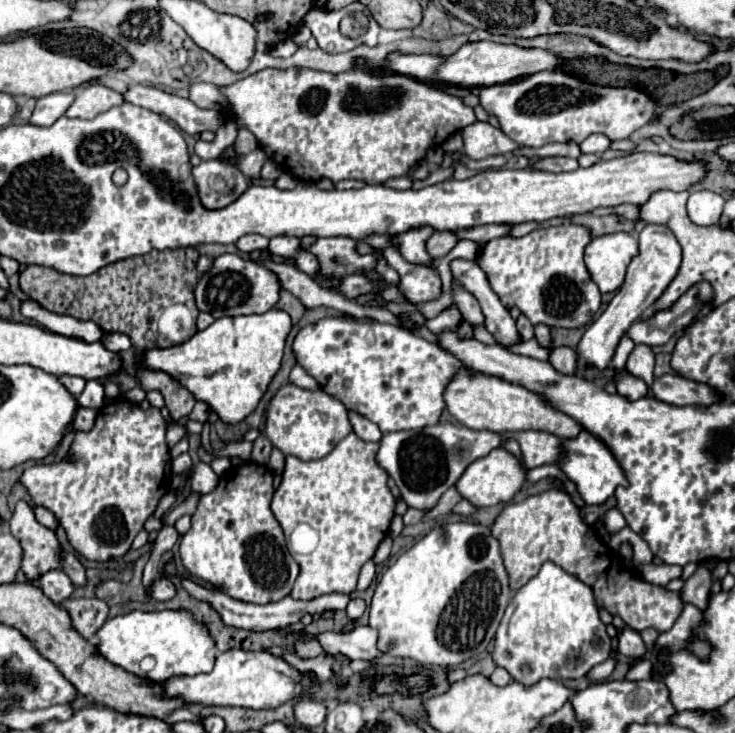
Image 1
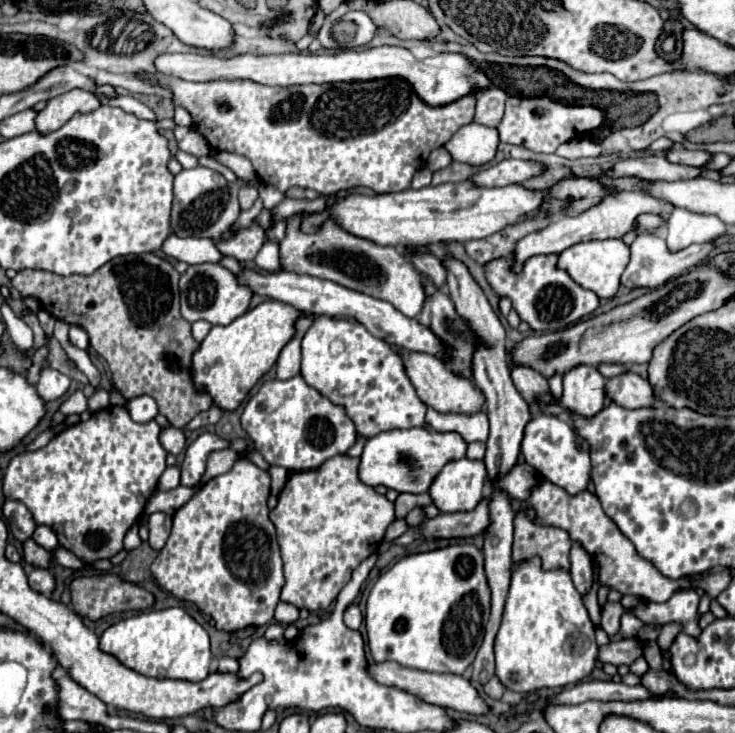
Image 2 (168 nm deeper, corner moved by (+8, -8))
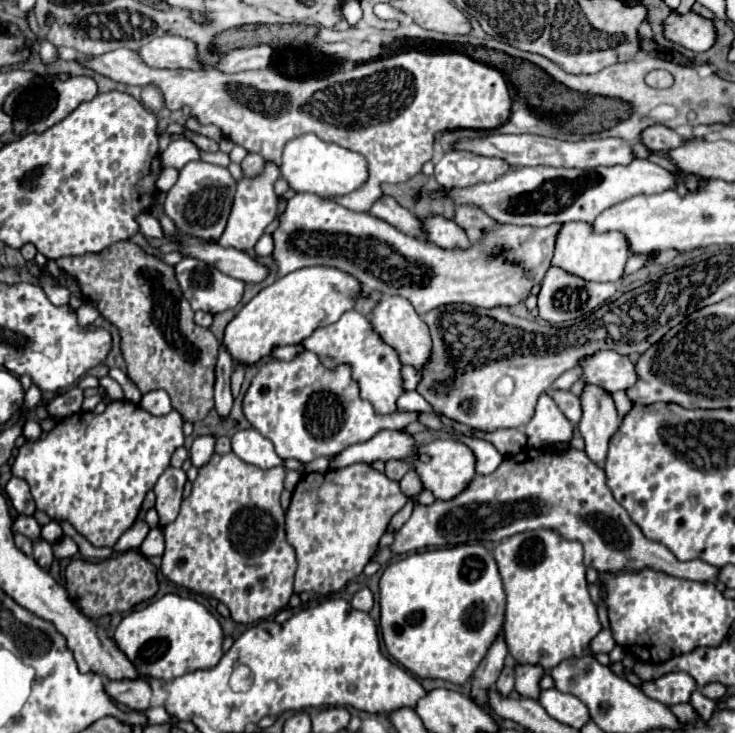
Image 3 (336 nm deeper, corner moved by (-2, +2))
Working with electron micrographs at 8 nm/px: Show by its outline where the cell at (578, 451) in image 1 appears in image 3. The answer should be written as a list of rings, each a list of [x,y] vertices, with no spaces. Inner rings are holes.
[[[542,394],[532,420],[524,426],[524,432],[528,436],[528,448],[556,450],[556,444],[570,444],[574,424],[548,394]]]

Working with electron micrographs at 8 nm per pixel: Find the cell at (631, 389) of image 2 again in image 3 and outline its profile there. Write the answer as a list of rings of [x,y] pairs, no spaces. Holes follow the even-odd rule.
[[[602,350],[596,352],[592,358],[584,358],[580,362],[584,368],[584,380],[598,384],[606,388],[608,392],[618,392],[618,390],[628,390],[638,382],[638,372],[636,366],[628,356],[616,354],[612,350]]]

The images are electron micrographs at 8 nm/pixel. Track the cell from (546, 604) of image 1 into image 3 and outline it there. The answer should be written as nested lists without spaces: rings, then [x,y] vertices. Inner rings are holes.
[[[532,530],[512,536],[494,548],[494,558],[504,582],[506,592],[506,616],[504,638],[510,656],[516,664],[536,664],[550,672],[562,660],[582,658],[590,650],[592,638],[602,630],[596,604],[590,598],[586,582],[586,566],[582,558],[582,546],[560,538],[554,530]]]

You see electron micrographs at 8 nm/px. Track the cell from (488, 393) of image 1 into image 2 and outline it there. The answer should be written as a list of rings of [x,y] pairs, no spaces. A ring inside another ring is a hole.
[[[392,344],[392,348],[402,356],[404,360],[404,370],[406,370],[406,376],[410,378],[410,382],[414,384],[416,388],[416,394],[418,398],[426,404],[426,406],[432,406],[434,410],[438,412],[464,412],[464,414],[472,414],[472,412],[478,412],[480,406],[484,404],[484,396],[482,392],[466,378],[460,378],[460,376],[454,376],[446,364],[436,358],[436,356],[430,356],[426,352],[410,352],[410,350],[404,350],[404,348],[398,348]]]

